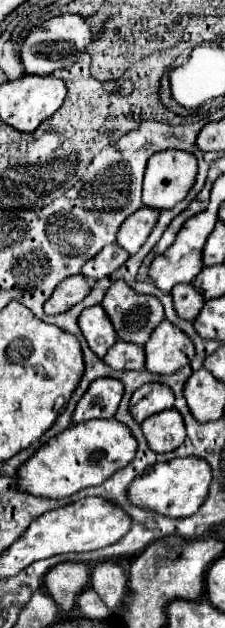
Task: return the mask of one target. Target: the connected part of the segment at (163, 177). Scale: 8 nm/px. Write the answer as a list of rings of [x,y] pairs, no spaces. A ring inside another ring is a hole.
[[[164,150],[148,160],[142,204],[150,208],[174,208],[196,180],[196,158],[180,150]]]

